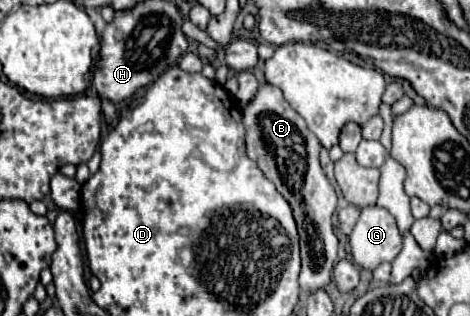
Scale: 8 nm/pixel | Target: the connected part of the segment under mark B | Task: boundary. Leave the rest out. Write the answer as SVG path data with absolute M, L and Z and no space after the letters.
M269 82L259 86L253 102L243 110L243 124L247 132L249 158L259 164L263 174L277 186L277 190L293 208L301 238L301 290L305 296L311 296L317 290L325 290L333 282L331 276L337 262L339 238L333 226L337 196L319 164L321 144L317 136L307 128L305 120L283 98L281 90Z

